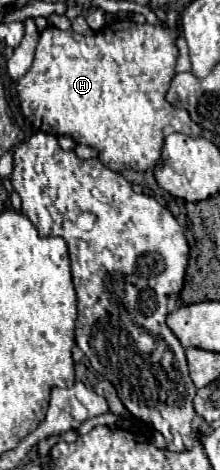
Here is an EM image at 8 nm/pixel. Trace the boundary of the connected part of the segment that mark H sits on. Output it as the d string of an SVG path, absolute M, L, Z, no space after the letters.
M113 20L91 36L83 36L73 30L59 30L55 26L45 28L39 36L31 70L17 82L21 110L33 126L53 136L71 136L77 144L95 146L99 150L99 160L115 172L121 172L125 166L139 172L155 168L167 134L181 132L187 136L199 136L199 126L189 118L189 114L175 108L165 98L175 76L179 56L175 40L179 38L181 28L131 22L133 20Z

